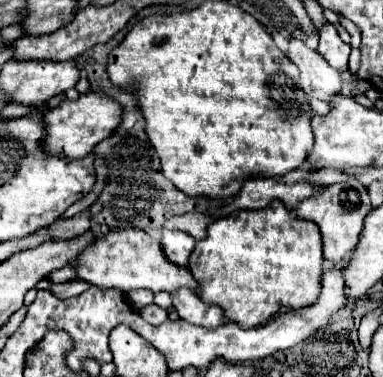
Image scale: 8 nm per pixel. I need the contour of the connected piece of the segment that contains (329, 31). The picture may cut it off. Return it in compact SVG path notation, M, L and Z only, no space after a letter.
M326 24L320 32L320 46L318 52L326 58L326 62L338 70L346 72L348 70L348 56L350 56L350 44L344 44L332 24Z

